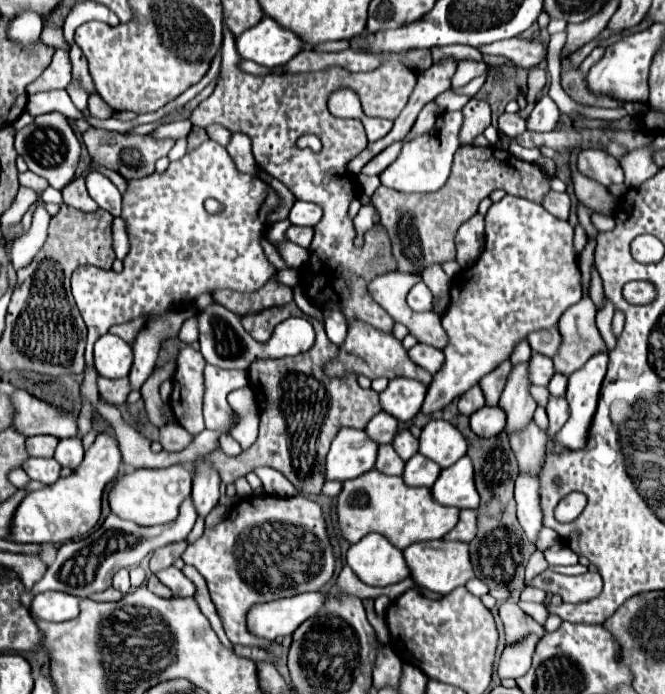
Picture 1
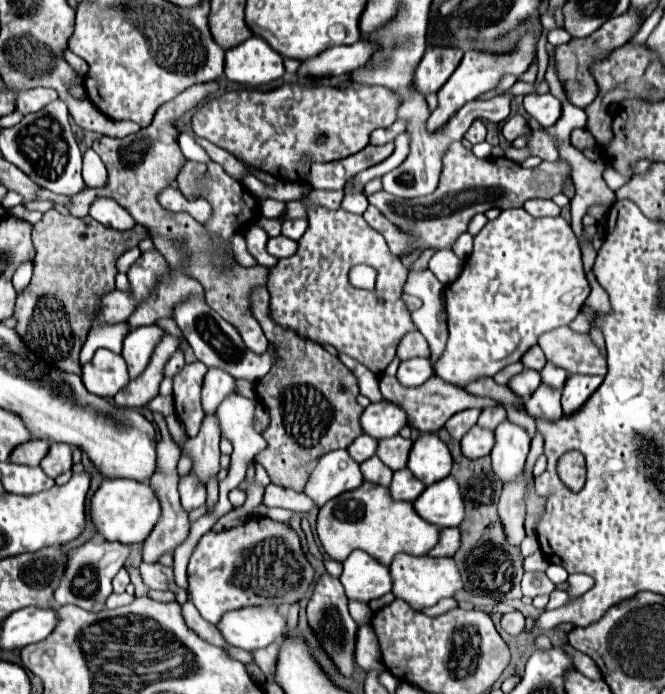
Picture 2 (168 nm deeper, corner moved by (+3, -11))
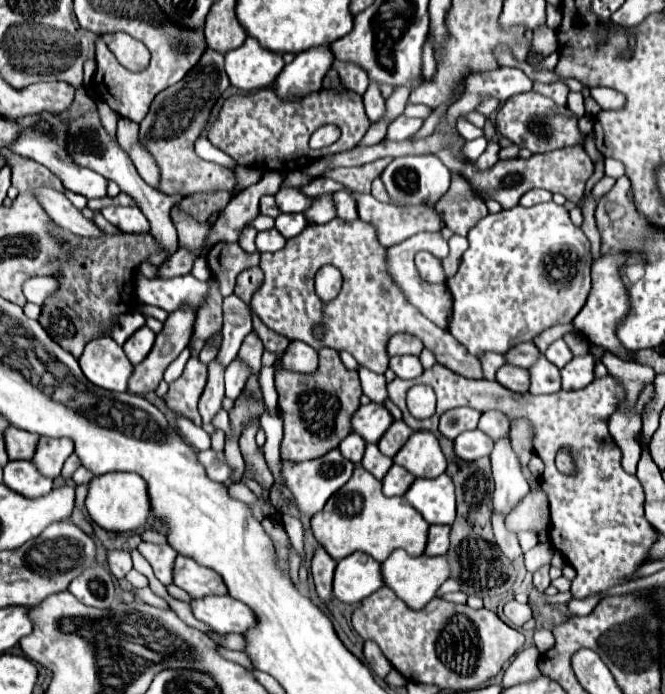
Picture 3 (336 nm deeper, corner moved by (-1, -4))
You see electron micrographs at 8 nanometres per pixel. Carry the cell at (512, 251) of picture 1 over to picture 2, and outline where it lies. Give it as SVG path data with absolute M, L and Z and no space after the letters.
M525 208L503 210L475 236L473 252L463 266L461 276L445 288L449 340L443 354L433 364L435 376L459 388L495 376L505 366L519 362L523 354L537 344L543 332L567 326L581 310L589 292L591 288L585 278L577 238L561 216L533 218Z

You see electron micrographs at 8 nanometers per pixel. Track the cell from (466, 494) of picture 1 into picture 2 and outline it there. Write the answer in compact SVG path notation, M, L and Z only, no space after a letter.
M453 476L443 478L425 488L425 492L413 502L419 516L441 528L459 526L465 518L465 504L459 484Z

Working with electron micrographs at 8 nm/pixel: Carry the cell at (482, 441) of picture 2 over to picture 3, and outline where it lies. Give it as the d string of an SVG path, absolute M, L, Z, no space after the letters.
M479 429L459 435L453 443L455 443L455 455L463 461L475 461L479 457L489 455L493 449L493 441L485 437L485 433L479 433Z

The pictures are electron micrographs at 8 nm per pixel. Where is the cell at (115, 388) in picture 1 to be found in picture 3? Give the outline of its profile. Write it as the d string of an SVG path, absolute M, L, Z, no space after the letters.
M181 305L165 321L163 331L157 335L151 353L139 363L129 379L129 391L135 395L145 395L155 391L163 379L169 363L189 345L195 325L195 309Z

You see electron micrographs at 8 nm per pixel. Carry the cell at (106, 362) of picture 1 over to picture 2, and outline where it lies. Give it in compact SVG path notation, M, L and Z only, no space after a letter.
M99 348L89 364L83 366L83 384L91 394L113 398L129 382L127 364L121 354Z

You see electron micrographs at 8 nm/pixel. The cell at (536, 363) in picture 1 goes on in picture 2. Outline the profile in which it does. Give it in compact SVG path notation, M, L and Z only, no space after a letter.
M523 370L521 374L513 376L507 384L521 400L529 400L531 394L541 386L541 374L537 370Z

